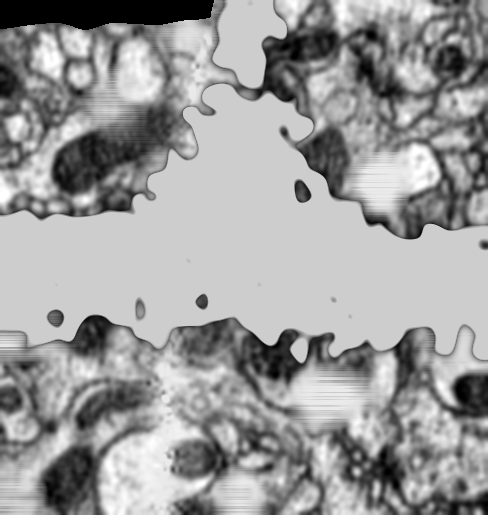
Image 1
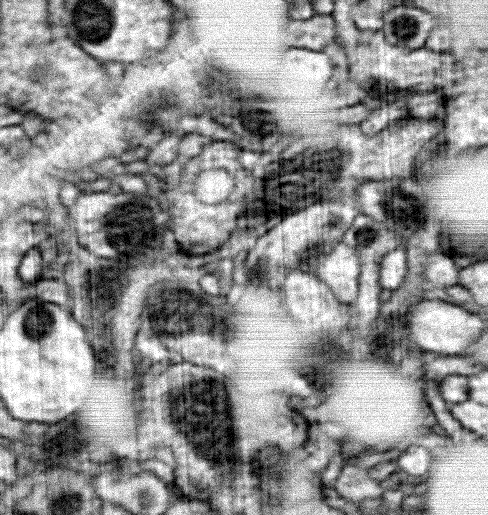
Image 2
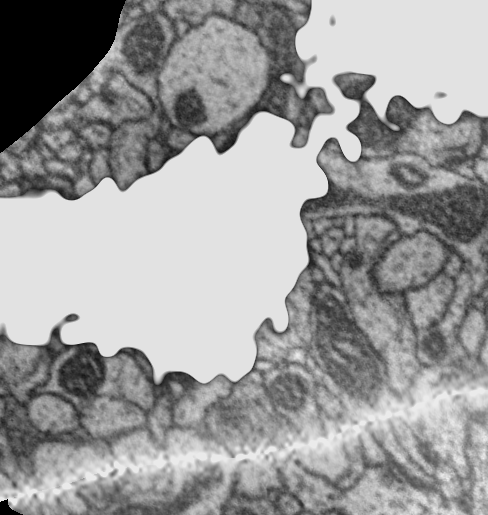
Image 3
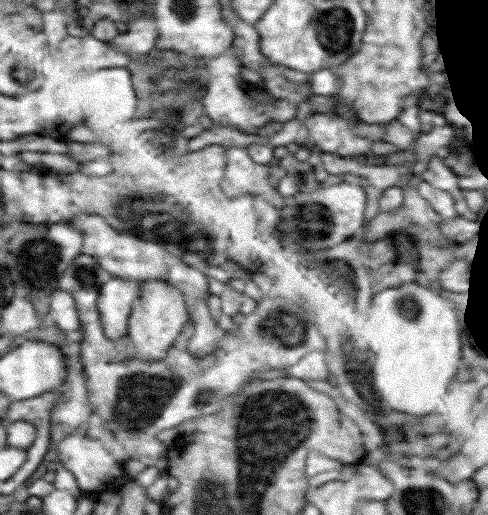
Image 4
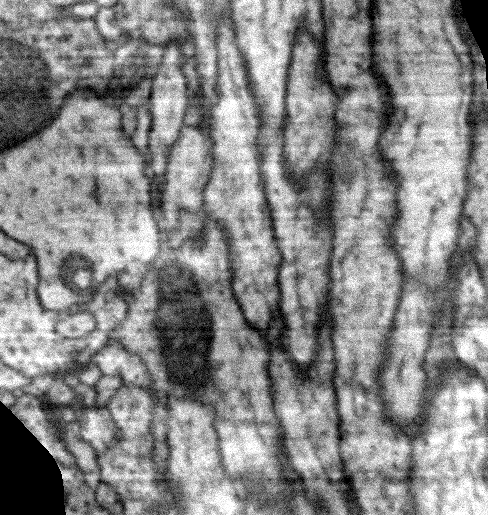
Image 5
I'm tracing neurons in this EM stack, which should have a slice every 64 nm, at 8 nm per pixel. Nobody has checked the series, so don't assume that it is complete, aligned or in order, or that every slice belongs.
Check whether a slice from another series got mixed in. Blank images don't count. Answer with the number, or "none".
5

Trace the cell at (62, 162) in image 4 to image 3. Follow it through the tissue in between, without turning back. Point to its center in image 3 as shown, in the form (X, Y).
(409, 442)

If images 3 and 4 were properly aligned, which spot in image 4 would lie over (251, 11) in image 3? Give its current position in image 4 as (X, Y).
(432, 432)

